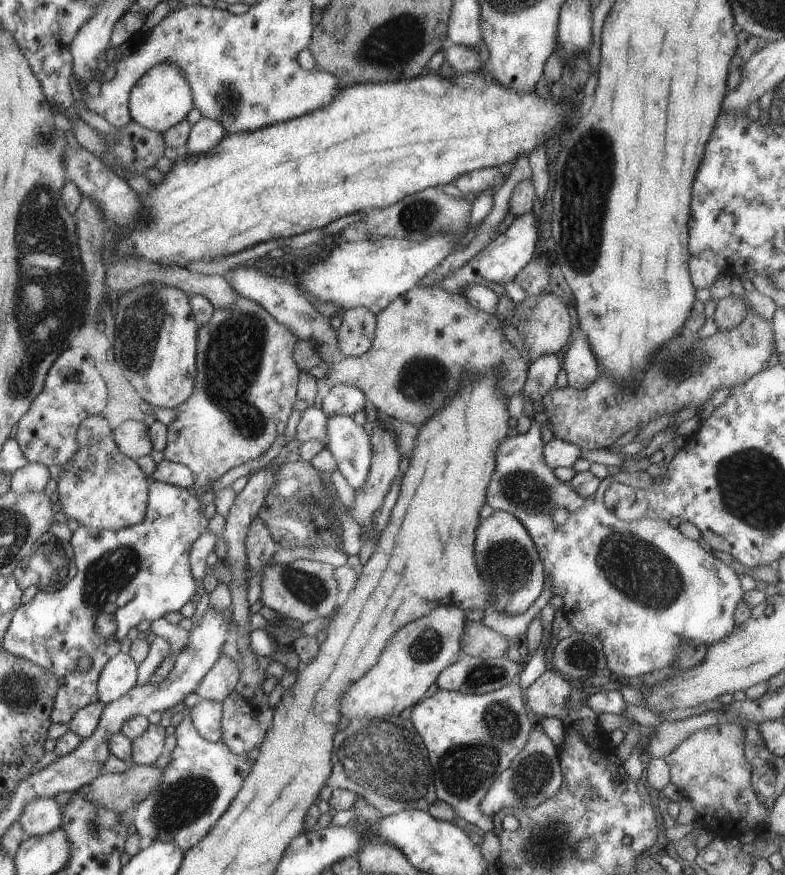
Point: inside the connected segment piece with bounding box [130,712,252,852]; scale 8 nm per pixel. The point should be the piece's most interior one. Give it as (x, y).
(202, 778)

